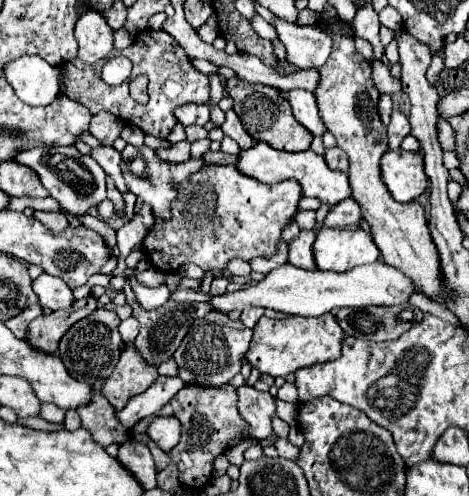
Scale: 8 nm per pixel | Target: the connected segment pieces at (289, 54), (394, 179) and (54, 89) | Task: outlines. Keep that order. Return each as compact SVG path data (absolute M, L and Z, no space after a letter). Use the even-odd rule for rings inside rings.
M274 18L274 30L286 48L286 60L298 68L320 68L332 50L332 40L316 26L296 26Z
M388 150L380 160L380 174L390 192L398 202L412 202L428 188L424 176L424 160L418 152Z
M20 56L10 60L4 64L4 78L28 106L52 104L60 90L58 70L40 56Z

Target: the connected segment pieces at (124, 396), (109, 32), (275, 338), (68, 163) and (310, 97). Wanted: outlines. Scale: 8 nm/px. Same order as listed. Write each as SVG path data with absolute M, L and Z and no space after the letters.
M128 344L120 354L120 360L114 372L104 380L102 394L108 398L114 410L122 410L132 396L148 390L156 378L158 378L156 368L150 364L144 364L136 348Z
M86 12L78 18L74 36L78 40L78 58L86 64L94 64L110 54L114 42L114 30L98 12Z
M324 314L318 318L288 316L284 320L270 320L262 316L254 326L254 338L248 352L244 354L244 360L252 368L260 370L260 374L284 378L286 374L292 374L300 368L336 360L340 356L340 338L344 338L344 332L336 324L336 318L332 314Z
M74 146L24 150L14 156L14 162L34 170L42 186L48 190L48 194L72 214L86 214L90 206L96 206L106 198L106 184L104 184L106 172L90 156L80 154Z
M294 88L294 90L288 92L288 102L292 106L292 112L294 112L296 120L304 128L308 128L314 136L322 136L326 132L326 128L324 128L324 124L318 116L318 106L316 106L314 92Z

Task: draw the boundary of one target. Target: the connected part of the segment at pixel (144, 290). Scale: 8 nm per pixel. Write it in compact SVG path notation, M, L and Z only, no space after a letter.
M130 276L130 284L132 284L132 290L136 294L136 300L140 302L140 306L144 310L154 310L154 308L160 308L168 298L170 298L170 292L164 284L160 286L154 286L154 288L148 288L144 284L140 284L134 276Z

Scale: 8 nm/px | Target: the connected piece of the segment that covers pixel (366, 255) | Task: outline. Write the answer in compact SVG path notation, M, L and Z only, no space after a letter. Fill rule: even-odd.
M360 226L320 228L312 252L318 270L334 272L344 272L354 266L372 264L380 256L380 250L376 248L372 236L366 234Z

